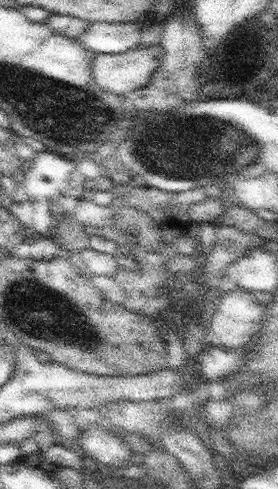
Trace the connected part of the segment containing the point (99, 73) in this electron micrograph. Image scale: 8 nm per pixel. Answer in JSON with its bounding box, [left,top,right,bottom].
[92,44,163,96]

